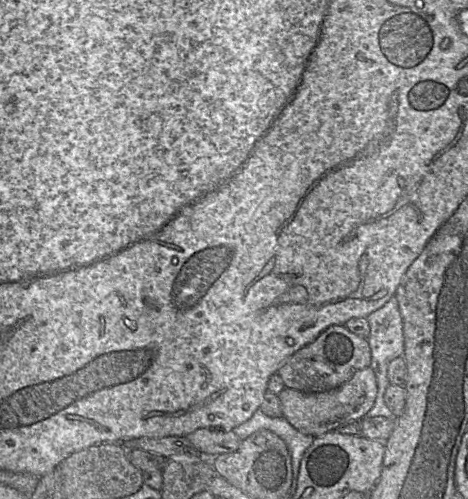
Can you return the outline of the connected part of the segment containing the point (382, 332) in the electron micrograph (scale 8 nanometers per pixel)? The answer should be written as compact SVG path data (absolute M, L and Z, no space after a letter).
M393 296L385 305L378 310L372 312L367 317L367 322L370 327L370 333L367 338L368 344L371 349L371 364L370 368L373 369L377 383L378 393L375 404L367 413L367 417L386 417L393 418L393 414L387 407L384 395L386 389L389 387L390 382L388 379L388 366L392 360L397 357L404 356L404 336L403 336L403 323L397 299Z

